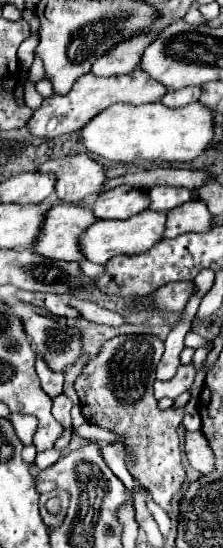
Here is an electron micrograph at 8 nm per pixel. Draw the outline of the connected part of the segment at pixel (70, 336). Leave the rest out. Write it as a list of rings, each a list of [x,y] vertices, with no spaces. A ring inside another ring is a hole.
[[[34,315],[24,321],[24,329],[38,357],[56,373],[66,373],[82,355],[82,329],[56,321],[52,317]]]

